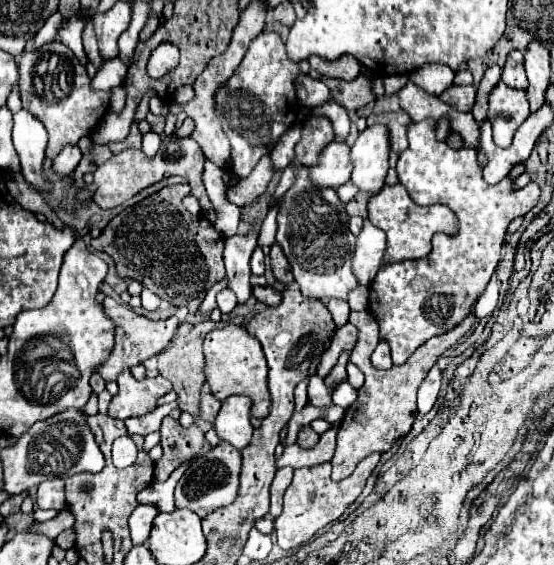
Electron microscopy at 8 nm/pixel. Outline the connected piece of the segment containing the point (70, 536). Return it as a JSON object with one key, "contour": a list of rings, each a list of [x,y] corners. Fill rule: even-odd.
{"contour":[[[66,529],[56,537],[56,545],[62,549],[72,549],[76,545],[76,531],[74,529]]]}

